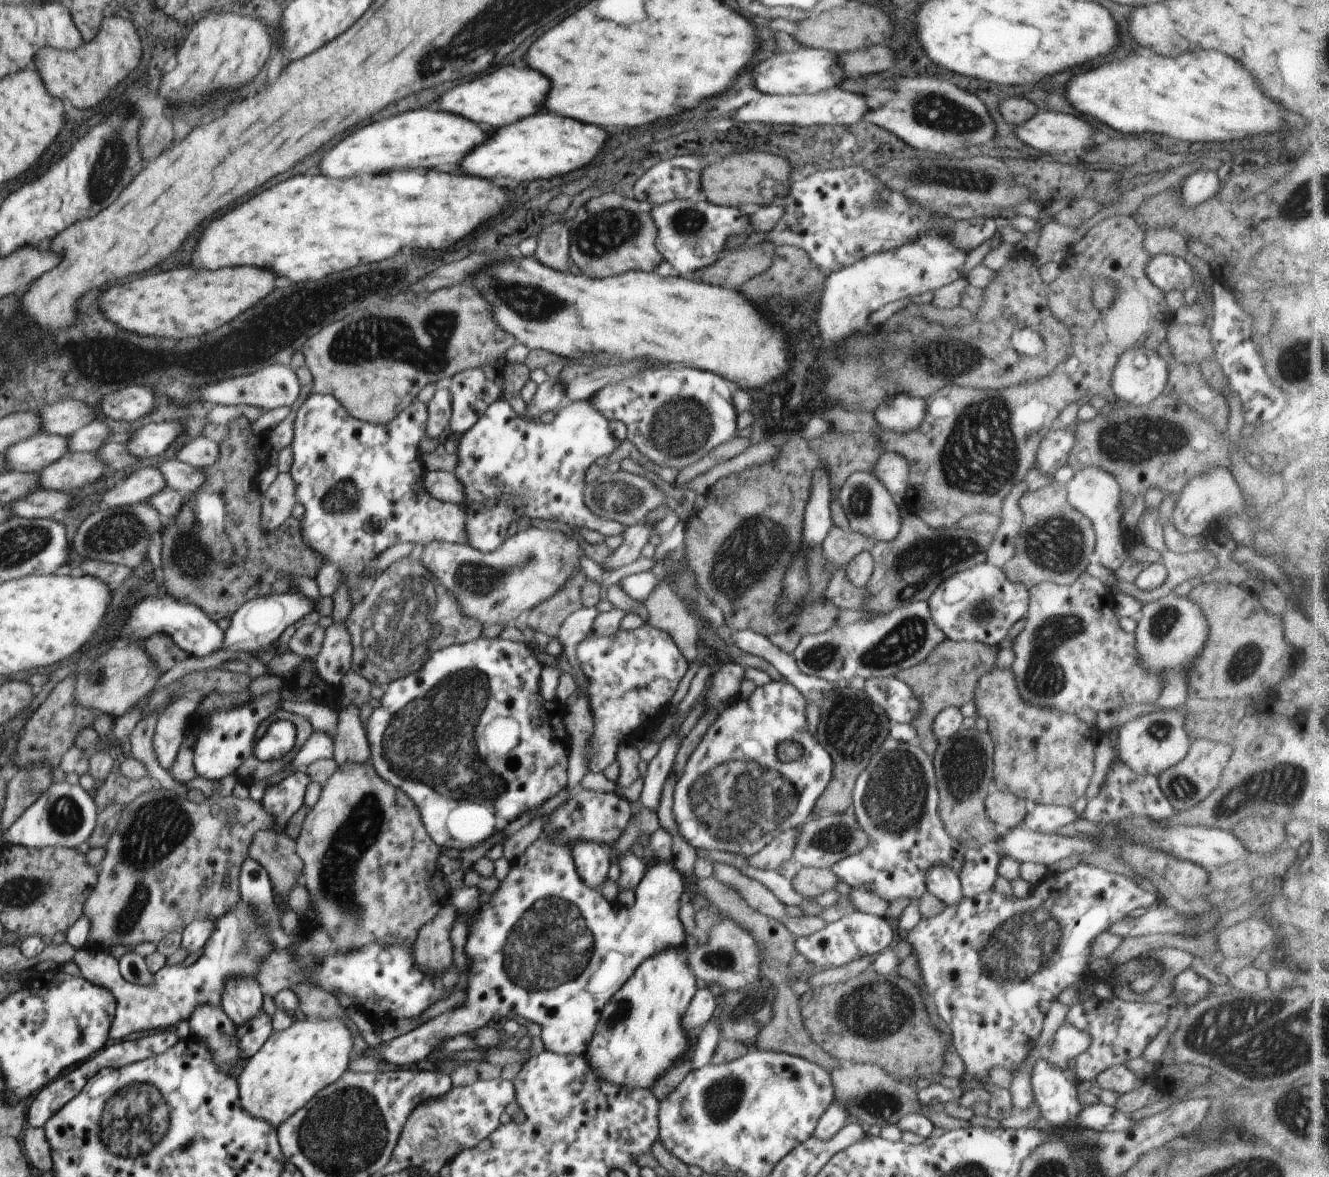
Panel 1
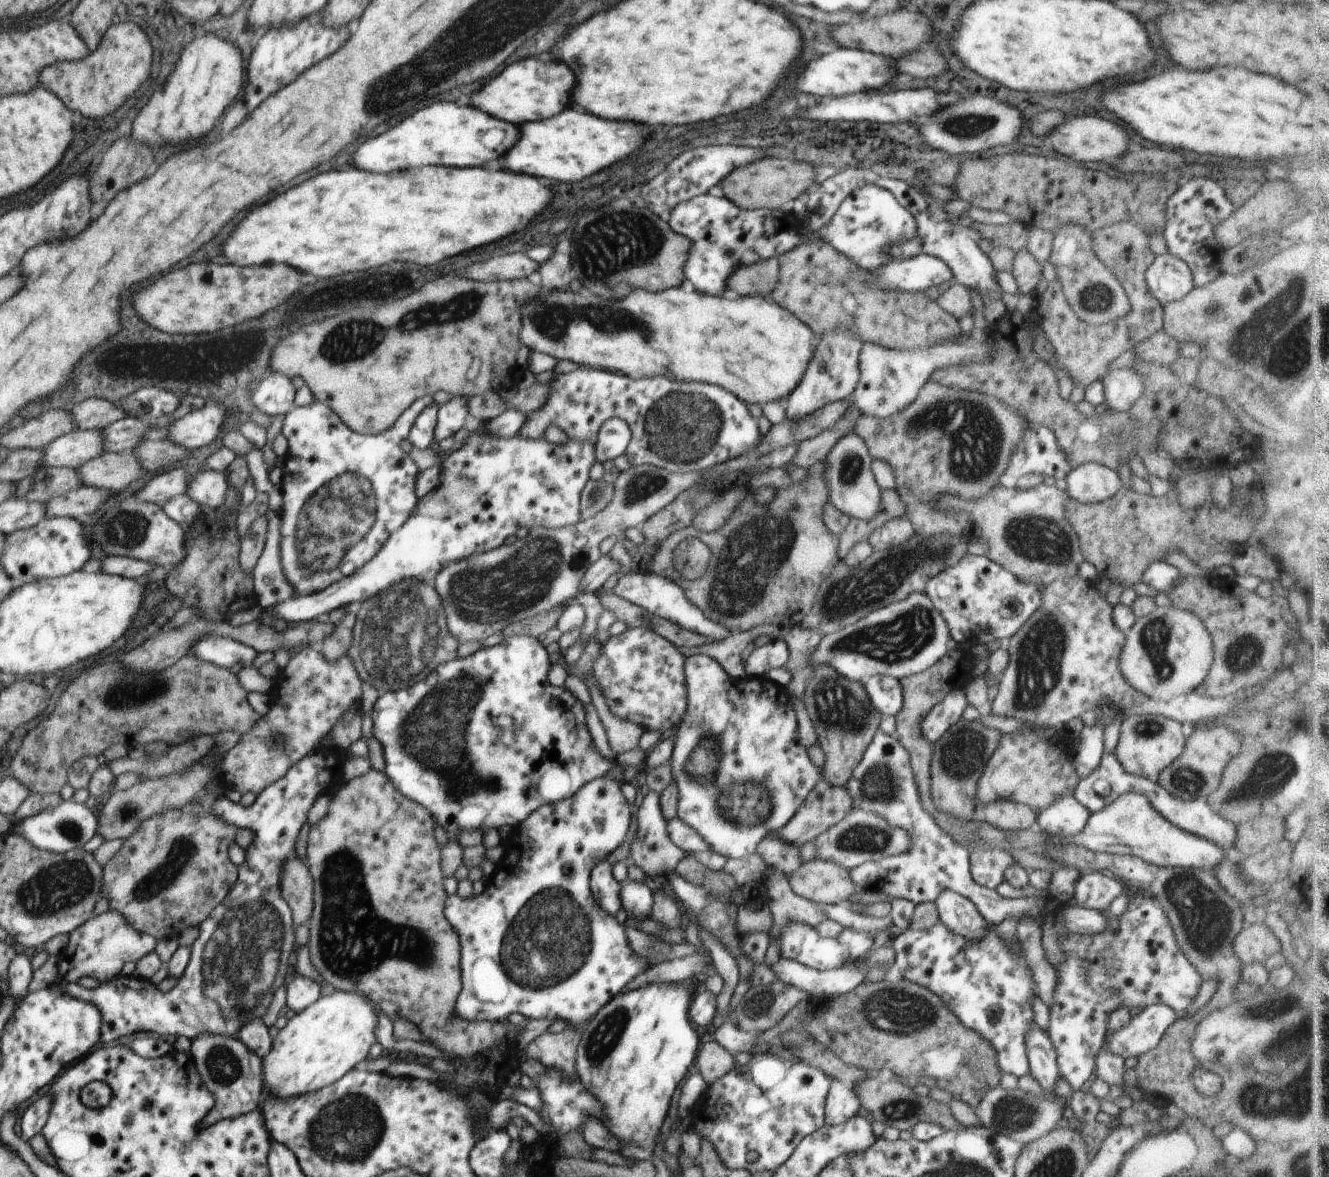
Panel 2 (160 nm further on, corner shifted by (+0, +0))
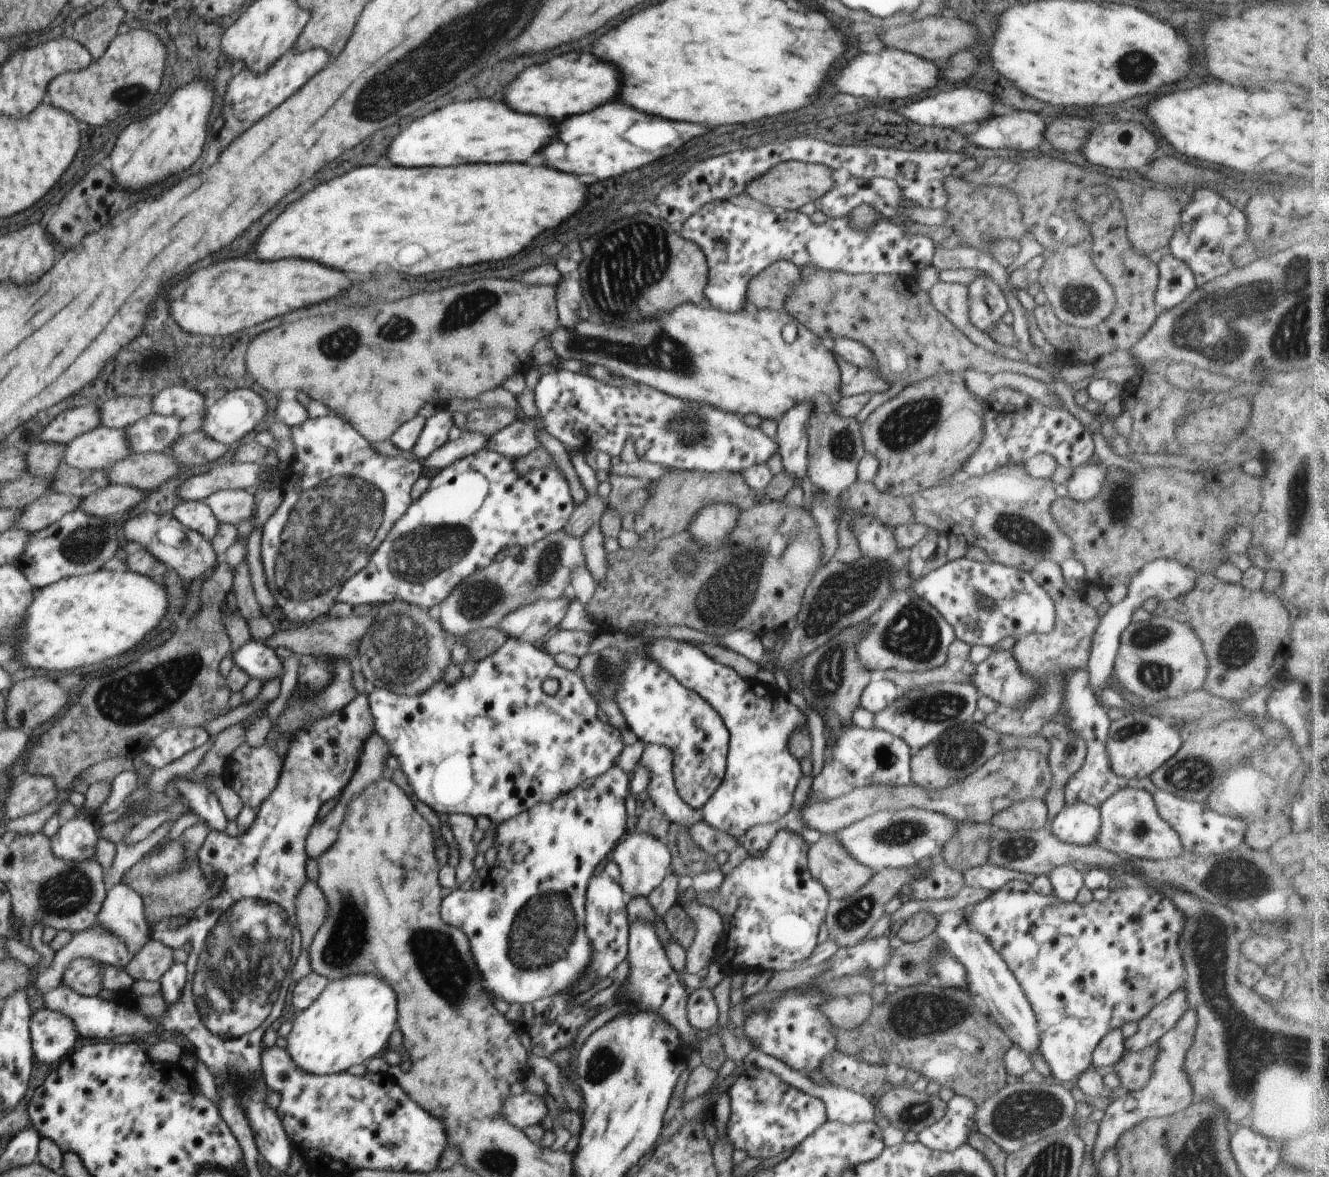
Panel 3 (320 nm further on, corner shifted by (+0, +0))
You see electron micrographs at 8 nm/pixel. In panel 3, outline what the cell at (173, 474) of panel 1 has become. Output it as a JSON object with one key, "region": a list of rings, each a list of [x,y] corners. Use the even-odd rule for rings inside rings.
{"region":[[[224,489],[211,494],[204,502],[221,523],[230,523],[236,528],[242,521],[249,521],[255,516],[258,504],[253,491],[244,489]]]}

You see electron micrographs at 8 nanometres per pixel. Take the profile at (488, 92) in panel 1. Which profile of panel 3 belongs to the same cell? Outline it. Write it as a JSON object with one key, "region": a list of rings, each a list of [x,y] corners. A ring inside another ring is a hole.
{"region":[[[570,52],[558,58],[552,58],[546,64],[526,68],[508,88],[506,102],[510,108],[526,114],[538,116],[554,116],[556,122],[562,122],[566,116],[590,112],[606,102],[612,102],[620,92],[620,72],[594,58],[590,52]],[[540,68],[540,70],[538,70]]]}

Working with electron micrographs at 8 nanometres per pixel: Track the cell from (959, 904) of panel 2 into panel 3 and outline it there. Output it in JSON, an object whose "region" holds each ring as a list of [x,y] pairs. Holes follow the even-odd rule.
{"region":[[[964,909],[944,912],[940,916],[936,926],[940,940],[944,942],[954,958],[958,962],[962,962],[962,966],[966,968],[969,993],[978,999],[983,1008],[988,1010],[988,1016],[1004,1030],[1013,1043],[1014,1049],[1026,1052],[1029,1057],[1040,1054],[1040,1030],[1038,1030],[1036,1014],[1034,1014],[1028,998],[1024,995],[1024,990],[1020,987],[1018,980],[1014,978],[1014,974],[1010,972],[1010,968],[1002,956],[992,948],[986,934],[982,934],[980,930],[976,932],[968,924],[968,920],[966,920],[968,916]]]}

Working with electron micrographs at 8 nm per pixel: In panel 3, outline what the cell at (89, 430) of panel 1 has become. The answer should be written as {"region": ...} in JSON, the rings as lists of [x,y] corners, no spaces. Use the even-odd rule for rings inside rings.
{"region":[[[150,413],[125,429],[130,441],[131,452],[134,453],[164,453],[170,452],[179,441],[181,418],[177,416]]]}

